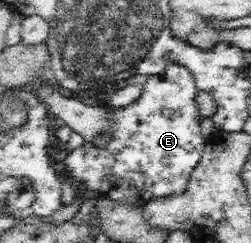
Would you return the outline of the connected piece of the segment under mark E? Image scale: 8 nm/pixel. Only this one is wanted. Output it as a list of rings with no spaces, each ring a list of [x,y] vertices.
[[[169,64],[162,74],[144,78],[140,99],[126,107],[109,108],[113,134],[104,149],[84,142],[70,151],[65,159],[66,175],[100,196],[138,207],[156,197],[182,193],[206,148],[195,101],[198,92],[192,72],[179,64]]]

